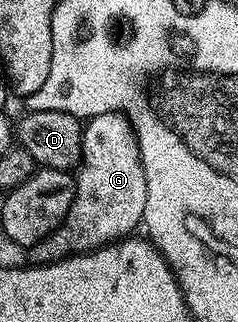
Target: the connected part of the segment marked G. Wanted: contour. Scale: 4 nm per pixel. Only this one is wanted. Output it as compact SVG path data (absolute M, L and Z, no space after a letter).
M101 114L83 125L80 166L74 180L72 208L48 237L29 247L31 263L59 262L74 254L99 250L109 242L133 235L137 231L134 229L142 226L146 203L142 154L125 114Z

